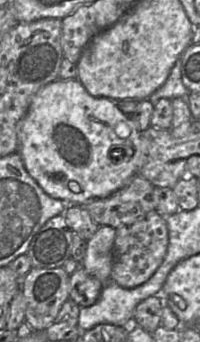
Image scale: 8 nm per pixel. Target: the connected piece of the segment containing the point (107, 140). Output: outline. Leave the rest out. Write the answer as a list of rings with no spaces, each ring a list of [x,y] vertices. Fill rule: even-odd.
[[[58,78],[34,95],[27,113],[18,122],[17,153],[21,156],[27,172],[50,197],[59,199],[64,204],[75,205],[106,198],[125,186],[143,165],[140,131],[129,116],[118,108],[117,102],[90,95],[77,78]],[[124,146],[133,148],[132,156],[125,156],[125,152],[115,153],[117,150],[114,148]]]

